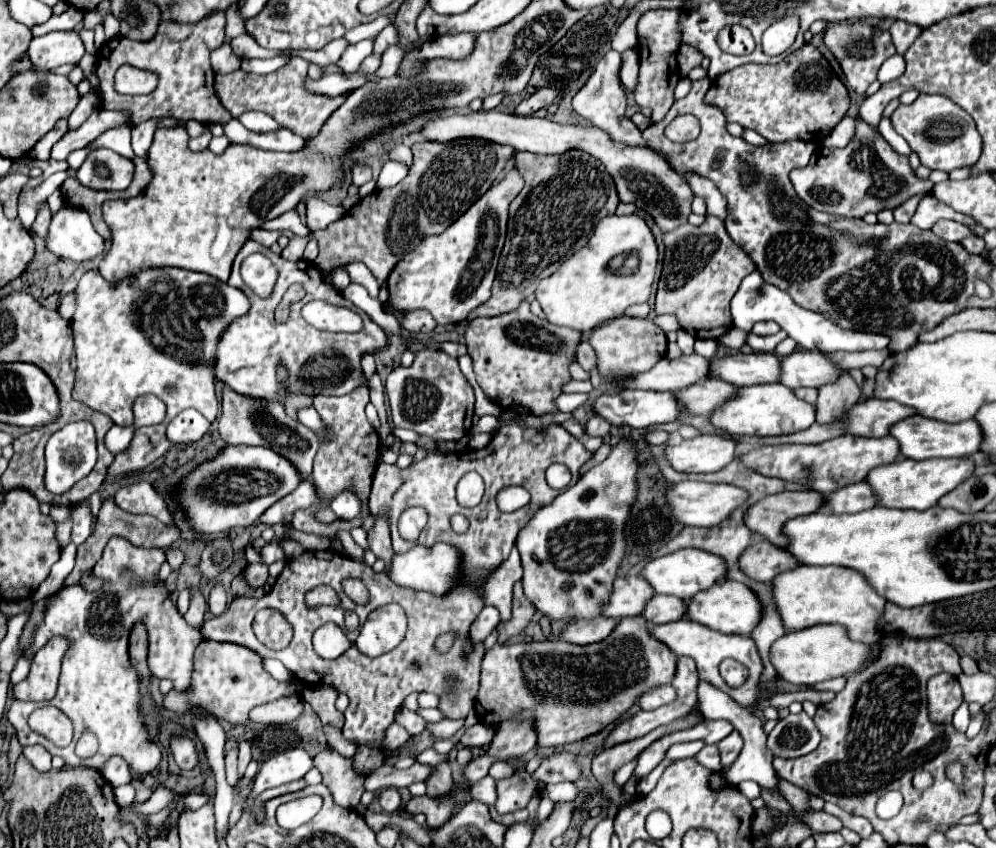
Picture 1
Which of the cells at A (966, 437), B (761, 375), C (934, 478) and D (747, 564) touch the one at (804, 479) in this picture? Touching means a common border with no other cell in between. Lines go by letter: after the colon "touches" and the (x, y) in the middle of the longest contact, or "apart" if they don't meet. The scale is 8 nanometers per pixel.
A: touches (897, 442)
B: apart
C: touches (880, 467)
D: apart

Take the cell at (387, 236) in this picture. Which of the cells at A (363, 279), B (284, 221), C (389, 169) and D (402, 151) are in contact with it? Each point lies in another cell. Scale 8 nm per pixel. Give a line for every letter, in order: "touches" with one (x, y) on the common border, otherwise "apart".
A: touches (367, 268)
B: touches (302, 236)
C: touches (395, 183)
D: touches (412, 156)

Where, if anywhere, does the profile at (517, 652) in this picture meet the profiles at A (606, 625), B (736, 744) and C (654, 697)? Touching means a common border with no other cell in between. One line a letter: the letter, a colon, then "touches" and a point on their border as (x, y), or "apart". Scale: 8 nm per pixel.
A: touches (592, 642)
B: apart
C: touches (647, 689)

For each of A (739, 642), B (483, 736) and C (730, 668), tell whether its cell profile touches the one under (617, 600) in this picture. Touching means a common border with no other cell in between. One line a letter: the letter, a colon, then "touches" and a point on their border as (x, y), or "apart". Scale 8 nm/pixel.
A: apart
B: apart
C: apart

